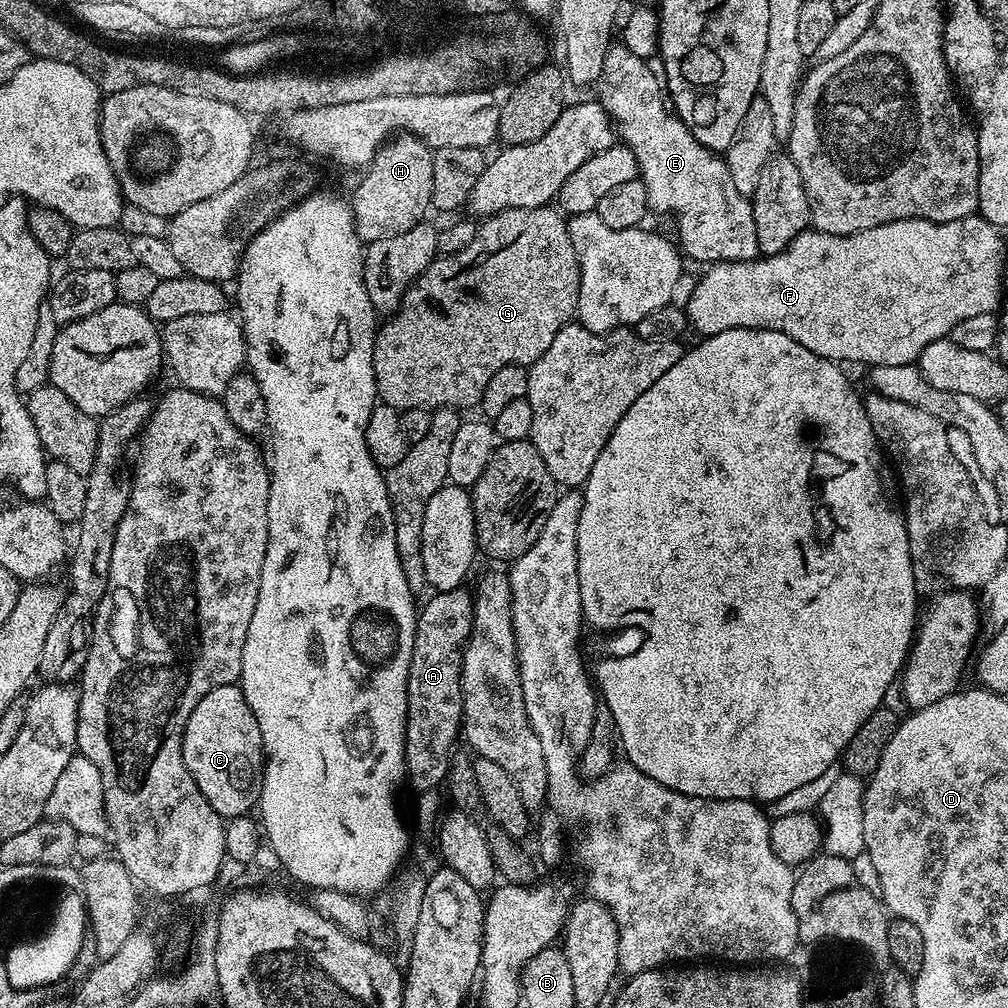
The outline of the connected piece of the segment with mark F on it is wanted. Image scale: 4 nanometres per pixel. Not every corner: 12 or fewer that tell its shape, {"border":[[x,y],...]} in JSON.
{"border":[[979,214],[809,230],[705,267],[701,337],[916,364],[999,309]]}

